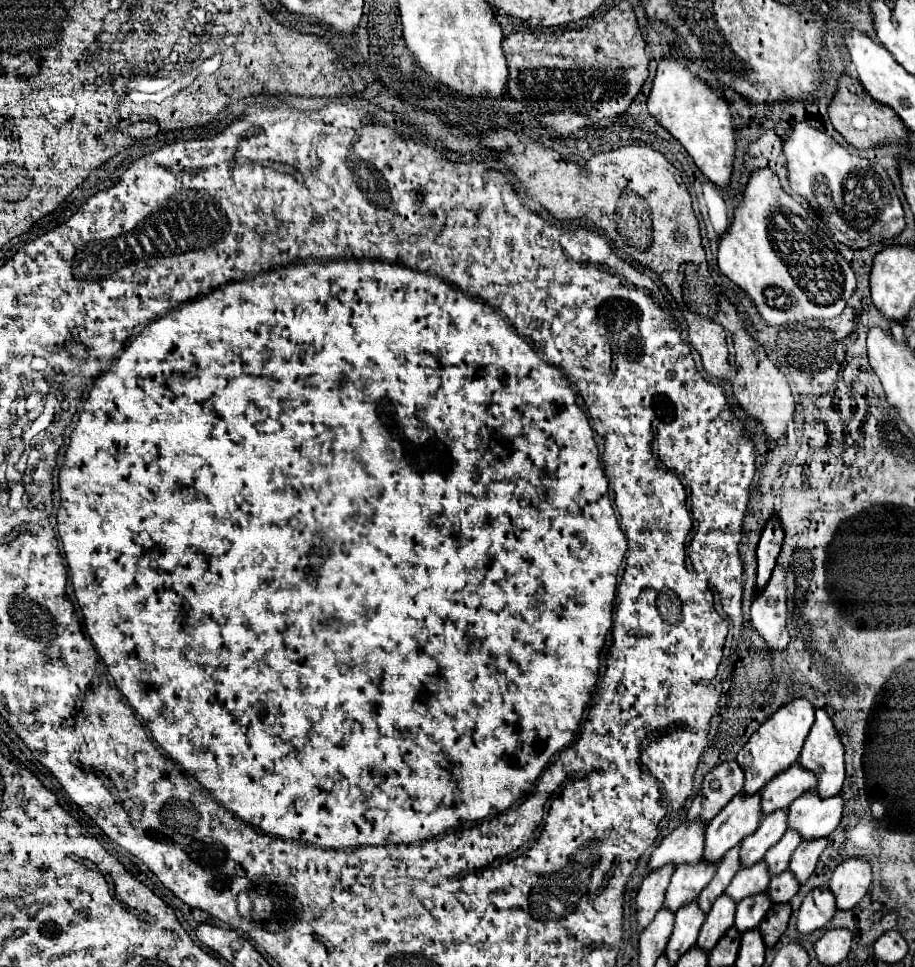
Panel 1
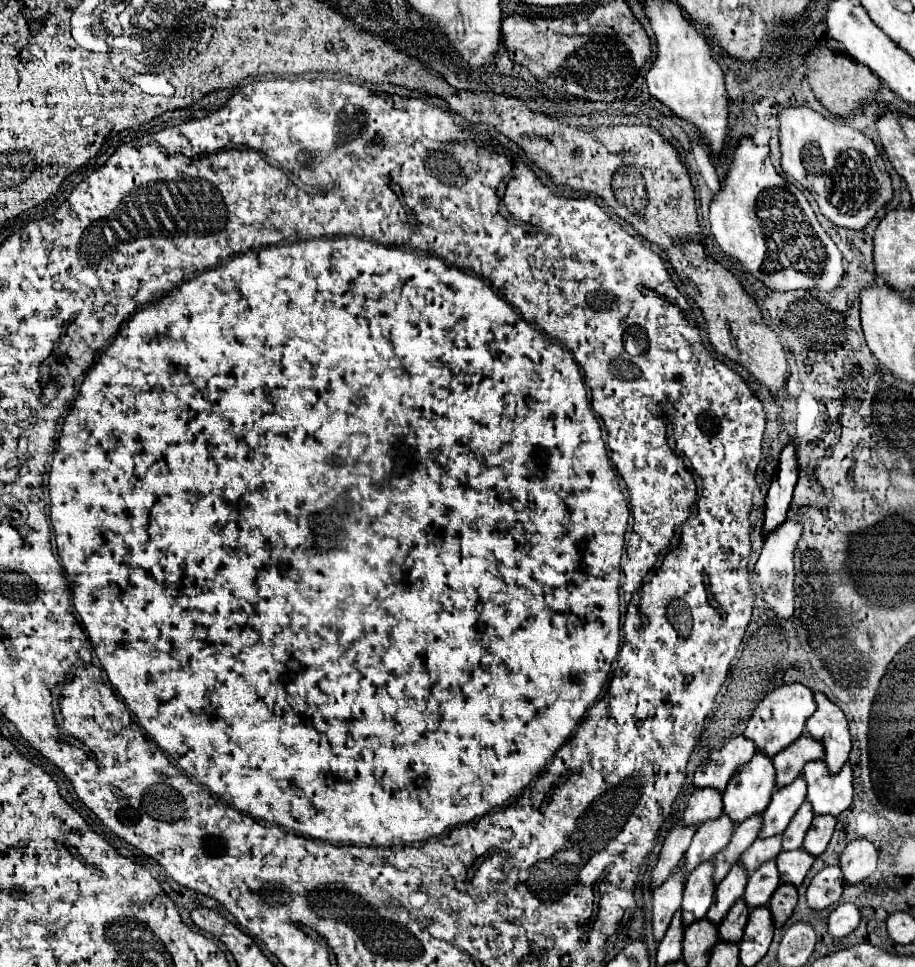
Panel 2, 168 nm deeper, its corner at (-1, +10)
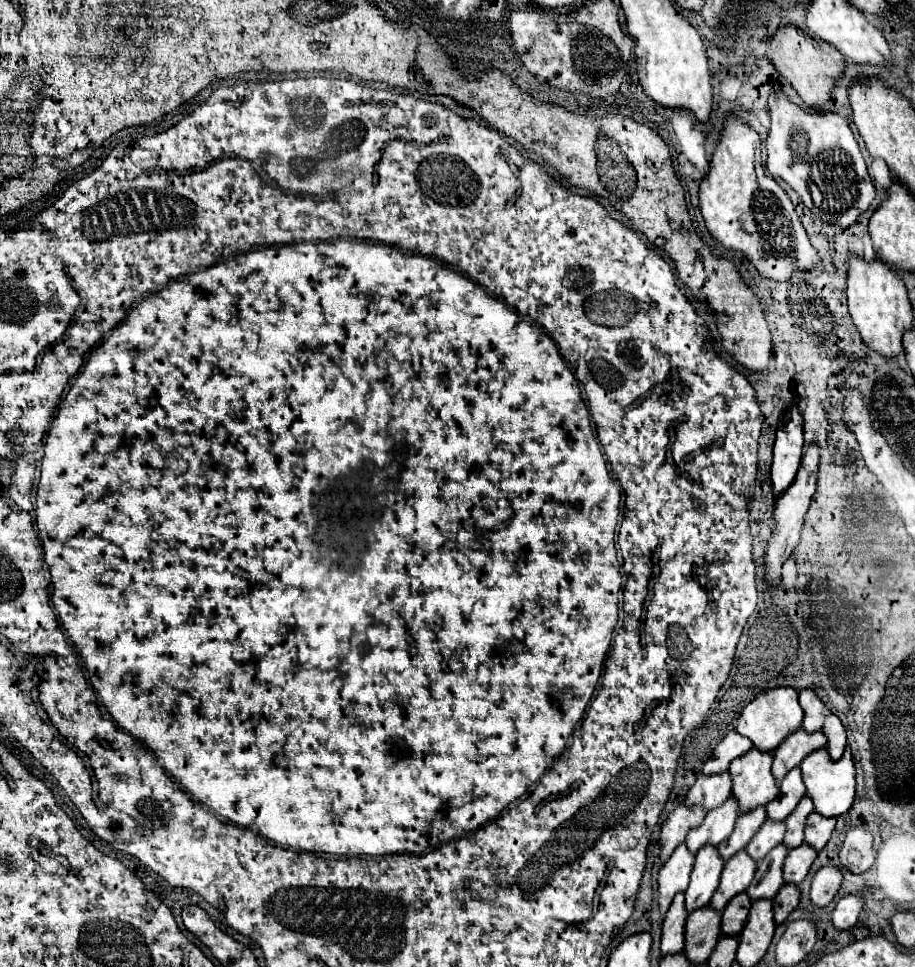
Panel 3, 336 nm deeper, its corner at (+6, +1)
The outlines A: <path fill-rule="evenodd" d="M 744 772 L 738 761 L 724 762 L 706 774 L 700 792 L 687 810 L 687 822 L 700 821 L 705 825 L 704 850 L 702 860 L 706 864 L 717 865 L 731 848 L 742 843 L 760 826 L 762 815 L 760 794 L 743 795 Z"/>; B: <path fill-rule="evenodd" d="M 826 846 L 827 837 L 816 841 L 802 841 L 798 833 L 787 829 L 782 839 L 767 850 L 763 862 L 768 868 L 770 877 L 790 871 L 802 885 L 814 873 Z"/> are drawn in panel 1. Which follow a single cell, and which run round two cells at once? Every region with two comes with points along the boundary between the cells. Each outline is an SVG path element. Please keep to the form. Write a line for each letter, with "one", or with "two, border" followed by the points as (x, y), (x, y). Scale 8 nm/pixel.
A: two, border (741, 793), (738, 793), (705, 825)
B: two, border (801, 840), (791, 854), (788, 862), (789, 870)

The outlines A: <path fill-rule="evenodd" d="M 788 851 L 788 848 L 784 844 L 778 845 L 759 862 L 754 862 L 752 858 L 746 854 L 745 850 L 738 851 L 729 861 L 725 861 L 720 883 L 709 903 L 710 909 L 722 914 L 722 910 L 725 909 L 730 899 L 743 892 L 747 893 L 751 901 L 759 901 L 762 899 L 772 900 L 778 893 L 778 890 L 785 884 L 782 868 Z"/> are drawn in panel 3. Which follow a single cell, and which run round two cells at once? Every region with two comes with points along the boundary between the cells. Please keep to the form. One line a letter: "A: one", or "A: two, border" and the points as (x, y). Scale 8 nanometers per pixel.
A: two, border (757, 862), (752, 877), (746, 891)

